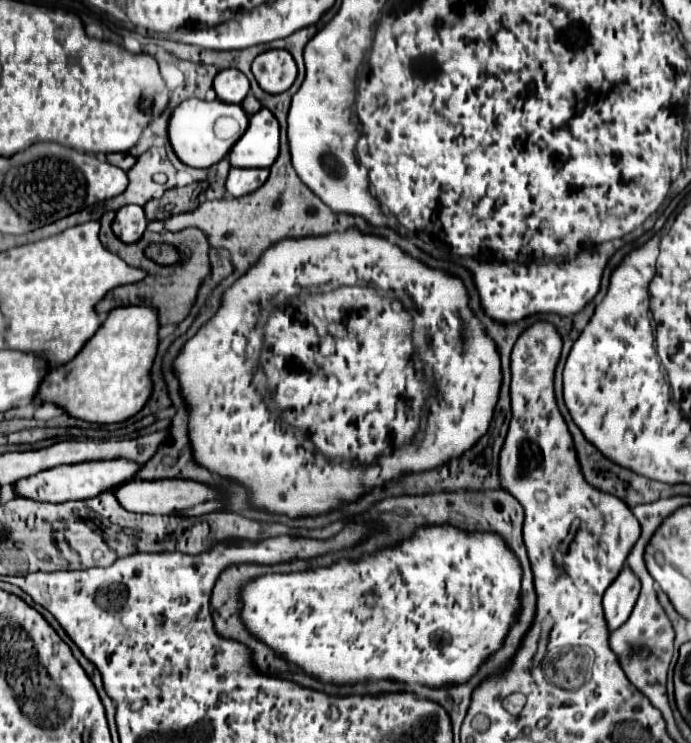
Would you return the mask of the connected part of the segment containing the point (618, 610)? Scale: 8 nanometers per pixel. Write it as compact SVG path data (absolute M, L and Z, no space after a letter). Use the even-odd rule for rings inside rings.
M625 566L617 576L617 580L605 590L603 596L603 610L609 632L617 630L621 624L627 622L637 596L639 596L639 580Z

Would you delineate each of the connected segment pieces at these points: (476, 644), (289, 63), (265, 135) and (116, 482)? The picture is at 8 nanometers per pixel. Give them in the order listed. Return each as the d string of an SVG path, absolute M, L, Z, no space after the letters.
M435 524L435 526L421 526L415 530L413 538L403 540L397 546L389 546L383 550L377 550L373 554L365 554L359 560L339 560L327 568L317 570L305 570L305 572L291 572L291 574L263 574L247 584L241 586L239 592L239 618L245 626L245 630L269 646L277 656L289 664L295 664L303 674L323 680L325 684L363 684L369 680L393 680L393 682L405 682L405 684L421 684L427 688L445 688L445 686L457 686L469 682L477 672L479 666L493 656L497 650L503 648L505 638L511 630L511 626L519 620L521 614L521 578L523 570L519 564L519 558L509 548L505 538L497 532L469 532L451 524Z
M267 50L253 60L253 76L265 92L281 94L297 78L297 66L287 50Z
M263 108L249 118L245 134L229 152L235 168L269 168L279 154L279 122Z
M113 458L113 460L97 460L97 462L83 462L83 464L71 464L71 466L55 466L51 470L43 470L43 474L33 474L31 478L23 478L19 482L17 492L23 498L35 498L43 502L67 502L67 500L85 500L95 498L101 492L115 490L123 482L129 482L137 476L137 472L143 468L143 464L137 464L131 458Z

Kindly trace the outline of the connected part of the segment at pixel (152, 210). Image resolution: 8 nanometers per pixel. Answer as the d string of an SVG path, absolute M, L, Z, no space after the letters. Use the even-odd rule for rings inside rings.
M189 184L189 186L177 186L167 190L161 198L151 200L145 204L145 216L147 220L165 220L173 214L179 212L189 212L199 204L199 194L201 194L201 186Z

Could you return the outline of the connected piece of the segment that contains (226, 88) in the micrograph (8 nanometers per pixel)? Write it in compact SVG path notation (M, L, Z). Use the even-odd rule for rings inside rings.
M235 68L221 70L213 80L213 90L217 98L229 104L241 104L249 92L249 80Z

